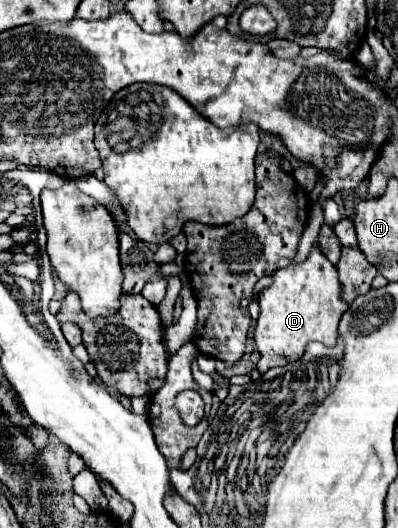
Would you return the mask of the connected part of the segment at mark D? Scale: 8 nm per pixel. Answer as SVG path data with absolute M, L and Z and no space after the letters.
M313 246L309 258L303 264L293 264L273 274L273 284L259 294L259 318L255 324L255 348L259 352L257 370L265 374L269 368L285 366L301 358L309 342L321 342L335 346L337 326L347 312L347 304L341 300L341 284L337 280L335 266Z

